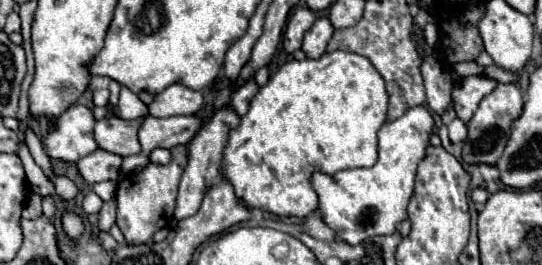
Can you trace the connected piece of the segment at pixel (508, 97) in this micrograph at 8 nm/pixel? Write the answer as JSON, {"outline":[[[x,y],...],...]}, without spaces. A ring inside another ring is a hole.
{"outline":[[[498,84],[492,94],[484,96],[478,110],[466,124],[468,138],[464,140],[464,148],[462,148],[462,162],[496,166],[508,144],[508,136],[512,134],[512,120],[516,120],[516,116],[520,116],[522,108],[524,108],[524,98],[516,84]]]}

